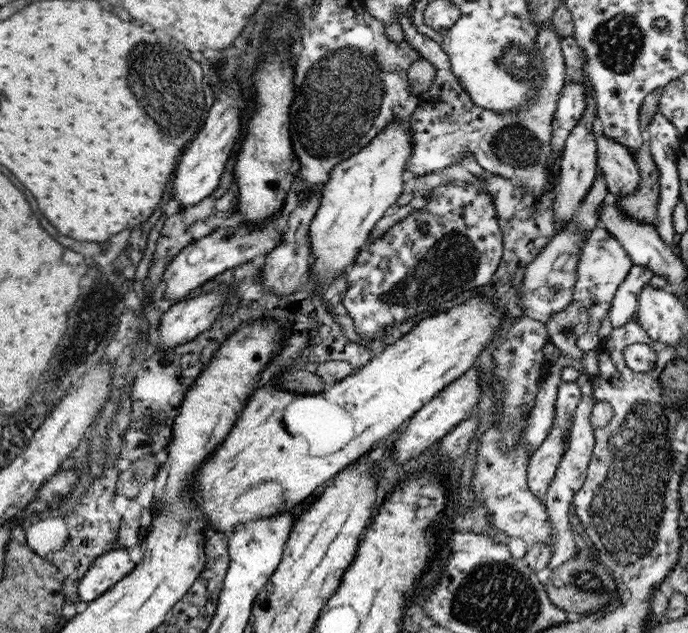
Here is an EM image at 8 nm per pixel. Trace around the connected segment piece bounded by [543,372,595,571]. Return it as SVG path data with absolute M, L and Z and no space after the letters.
M582 372L575 382L578 383L581 388L581 401L573 410L573 427L571 428L567 451L561 458L560 464L556 469L553 481L550 483L543 502L546 506L549 521L553 524L553 554L548 566L546 566L550 571L569 560L569 558L575 554L575 539L573 537L575 532L571 528L573 525L573 522L571 521L571 517L573 517L573 496L584 484L588 463L592 458L594 450L595 440L593 437L593 426L591 425L590 420L591 410L594 404L591 385L592 376L586 372Z

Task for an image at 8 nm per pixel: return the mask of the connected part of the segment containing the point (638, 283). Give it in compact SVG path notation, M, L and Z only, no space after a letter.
M634 265L630 268L626 279L618 285L608 314L613 328L624 326L629 320L634 320L638 312L640 290L652 278L652 270L648 266Z

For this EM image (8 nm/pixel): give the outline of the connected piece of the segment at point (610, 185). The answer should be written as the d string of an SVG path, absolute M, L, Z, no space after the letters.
M599 127L595 131L595 139L597 165L607 182L607 192L613 198L633 194L641 181L635 154L613 138L605 136Z

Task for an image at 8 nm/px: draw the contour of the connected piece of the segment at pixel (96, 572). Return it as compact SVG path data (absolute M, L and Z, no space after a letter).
M115 546L97 556L79 582L79 597L90 603L120 583L134 570L135 563L124 548Z

